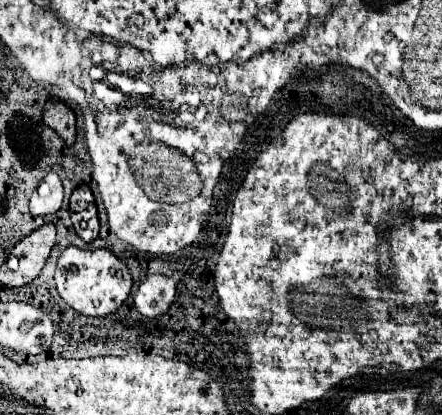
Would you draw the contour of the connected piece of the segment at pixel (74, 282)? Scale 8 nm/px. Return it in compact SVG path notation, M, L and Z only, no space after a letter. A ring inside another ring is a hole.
M76 246L66 248L58 258L54 280L60 298L84 316L108 316L116 312L132 290L132 278L128 268L106 248L94 252L80 250Z

